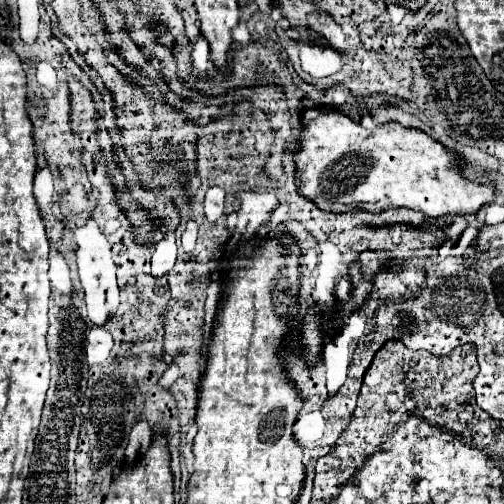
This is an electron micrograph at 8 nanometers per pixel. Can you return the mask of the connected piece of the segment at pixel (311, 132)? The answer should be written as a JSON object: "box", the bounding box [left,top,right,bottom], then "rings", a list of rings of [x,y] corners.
{"box":[294,111,494,217],"rings":[[[340,111],[318,115],[304,123],[298,145],[294,149],[296,163],[296,183],[298,193],[312,201],[322,211],[344,213],[360,207],[368,213],[382,213],[394,207],[408,207],[420,211],[428,217],[440,217],[446,213],[476,213],[482,205],[494,199],[494,183],[472,183],[462,171],[458,171],[460,161],[452,157],[446,147],[428,137],[418,129],[404,129],[398,123],[386,123],[376,129],[364,129]]]}

